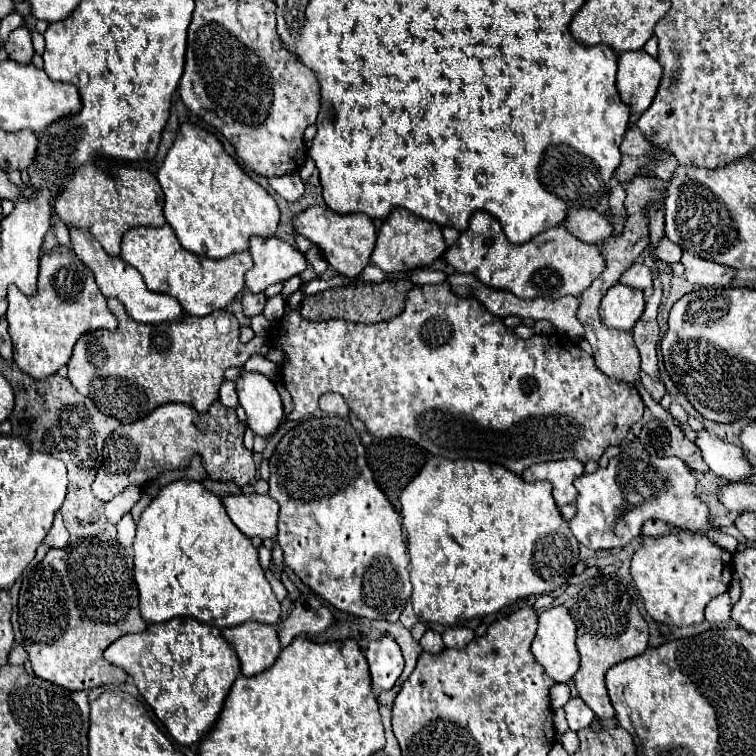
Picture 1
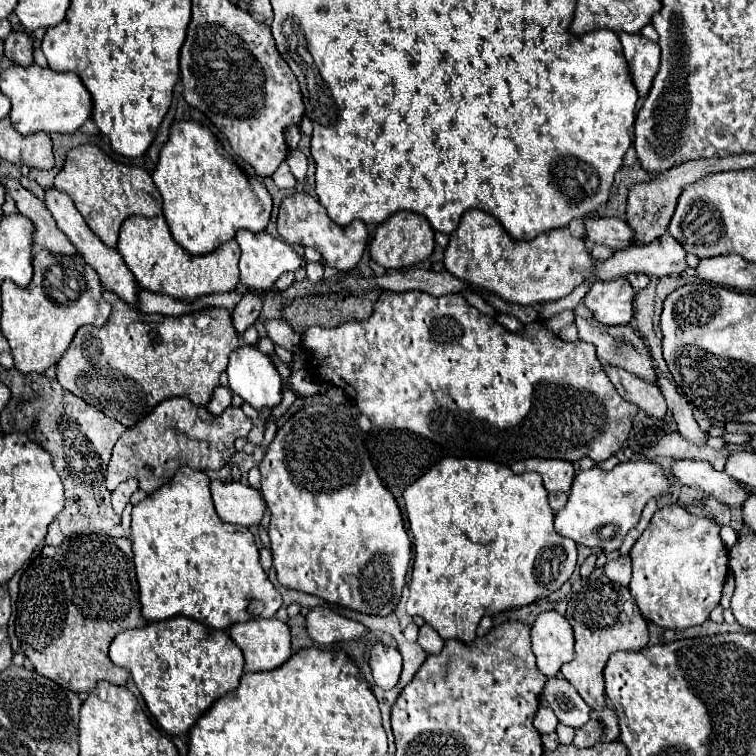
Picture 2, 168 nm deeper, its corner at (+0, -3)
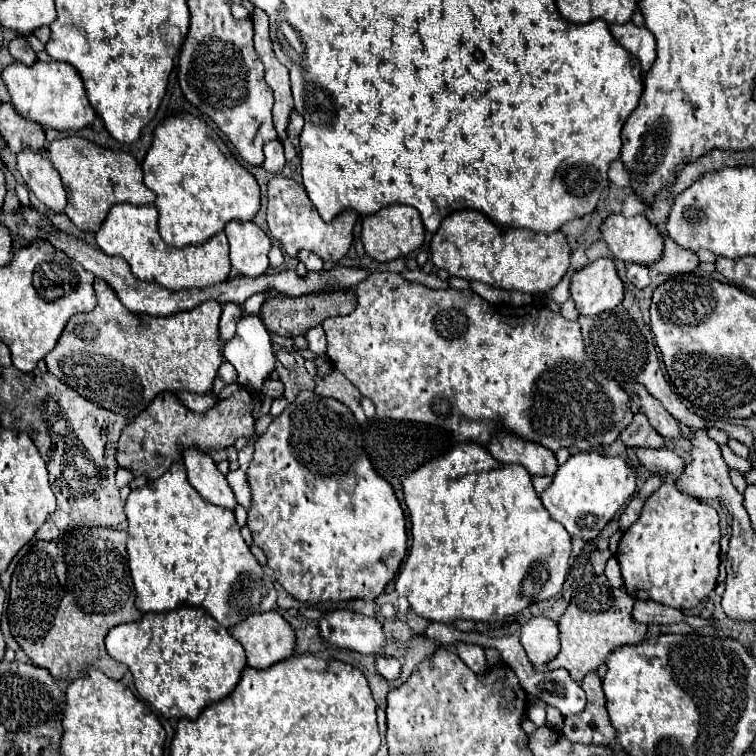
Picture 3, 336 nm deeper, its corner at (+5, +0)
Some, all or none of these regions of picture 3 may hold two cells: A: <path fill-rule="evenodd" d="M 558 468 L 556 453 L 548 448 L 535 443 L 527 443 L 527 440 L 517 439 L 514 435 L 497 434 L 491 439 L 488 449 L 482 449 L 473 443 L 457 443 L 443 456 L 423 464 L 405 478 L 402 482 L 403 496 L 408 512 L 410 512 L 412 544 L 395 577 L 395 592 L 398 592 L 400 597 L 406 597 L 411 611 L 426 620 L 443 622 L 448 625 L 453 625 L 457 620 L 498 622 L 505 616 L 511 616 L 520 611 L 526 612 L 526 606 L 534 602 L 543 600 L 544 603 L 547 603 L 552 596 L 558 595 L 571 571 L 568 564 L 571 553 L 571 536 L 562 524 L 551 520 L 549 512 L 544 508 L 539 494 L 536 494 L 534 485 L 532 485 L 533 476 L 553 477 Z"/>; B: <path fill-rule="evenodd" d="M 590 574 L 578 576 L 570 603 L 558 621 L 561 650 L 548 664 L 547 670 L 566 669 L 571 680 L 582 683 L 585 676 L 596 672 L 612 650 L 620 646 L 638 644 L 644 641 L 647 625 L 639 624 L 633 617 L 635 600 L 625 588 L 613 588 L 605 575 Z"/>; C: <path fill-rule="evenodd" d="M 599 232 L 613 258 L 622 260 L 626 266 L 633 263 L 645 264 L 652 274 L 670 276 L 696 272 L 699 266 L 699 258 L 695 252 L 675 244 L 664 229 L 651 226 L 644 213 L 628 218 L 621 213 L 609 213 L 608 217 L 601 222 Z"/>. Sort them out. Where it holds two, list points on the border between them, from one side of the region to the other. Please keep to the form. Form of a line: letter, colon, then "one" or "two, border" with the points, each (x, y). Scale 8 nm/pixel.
A: two, border (488, 449), (489, 453), (499, 462), (517, 463), (532, 477)
B: one
C: two, border (661, 230), (662, 251), (657, 259), (647, 265)

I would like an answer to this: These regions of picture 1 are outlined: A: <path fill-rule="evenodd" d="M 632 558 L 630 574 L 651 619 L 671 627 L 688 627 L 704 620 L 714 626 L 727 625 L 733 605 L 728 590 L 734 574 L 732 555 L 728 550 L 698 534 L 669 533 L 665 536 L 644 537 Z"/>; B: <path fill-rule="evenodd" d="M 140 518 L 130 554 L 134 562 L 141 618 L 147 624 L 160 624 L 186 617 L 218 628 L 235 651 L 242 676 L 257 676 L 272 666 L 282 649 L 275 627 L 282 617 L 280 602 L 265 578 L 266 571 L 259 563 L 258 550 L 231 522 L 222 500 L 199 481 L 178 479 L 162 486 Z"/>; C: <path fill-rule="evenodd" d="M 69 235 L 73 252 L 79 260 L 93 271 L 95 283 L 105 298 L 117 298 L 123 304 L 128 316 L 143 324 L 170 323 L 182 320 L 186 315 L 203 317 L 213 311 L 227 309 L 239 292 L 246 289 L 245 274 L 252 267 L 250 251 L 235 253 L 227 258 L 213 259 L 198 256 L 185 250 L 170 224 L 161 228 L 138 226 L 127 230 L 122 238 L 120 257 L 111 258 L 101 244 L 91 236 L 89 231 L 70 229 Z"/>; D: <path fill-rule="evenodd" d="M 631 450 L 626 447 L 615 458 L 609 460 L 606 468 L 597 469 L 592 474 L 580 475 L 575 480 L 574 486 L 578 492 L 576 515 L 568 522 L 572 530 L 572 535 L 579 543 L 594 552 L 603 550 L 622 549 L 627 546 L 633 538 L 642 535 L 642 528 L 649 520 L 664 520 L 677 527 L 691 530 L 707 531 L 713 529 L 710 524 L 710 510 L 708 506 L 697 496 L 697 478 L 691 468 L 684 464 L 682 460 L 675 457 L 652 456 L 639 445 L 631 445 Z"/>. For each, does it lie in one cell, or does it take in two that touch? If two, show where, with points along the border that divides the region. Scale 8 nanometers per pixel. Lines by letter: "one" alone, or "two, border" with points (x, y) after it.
A: two, border (727, 592), (719, 593), (706, 604), (703, 611), (705, 619)
B: two, border (274, 626), (258, 621), (245, 621), (238, 625), (224, 627), (220, 631)
C: two, border (119, 257), (138, 271), (142, 281), (149, 289), (172, 295), (186, 314)
D: one

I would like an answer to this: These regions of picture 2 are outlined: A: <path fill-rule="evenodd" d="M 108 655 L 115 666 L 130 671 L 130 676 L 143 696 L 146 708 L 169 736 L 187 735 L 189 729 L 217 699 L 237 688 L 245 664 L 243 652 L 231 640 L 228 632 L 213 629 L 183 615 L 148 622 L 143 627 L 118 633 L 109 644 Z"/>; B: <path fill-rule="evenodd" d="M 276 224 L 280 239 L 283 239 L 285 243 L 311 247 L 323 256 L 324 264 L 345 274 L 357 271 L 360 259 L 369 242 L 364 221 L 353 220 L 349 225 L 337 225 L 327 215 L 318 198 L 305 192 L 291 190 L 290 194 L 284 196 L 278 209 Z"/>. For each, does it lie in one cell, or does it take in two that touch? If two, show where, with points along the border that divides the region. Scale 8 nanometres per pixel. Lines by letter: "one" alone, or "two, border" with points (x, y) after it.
A: one
B: one

